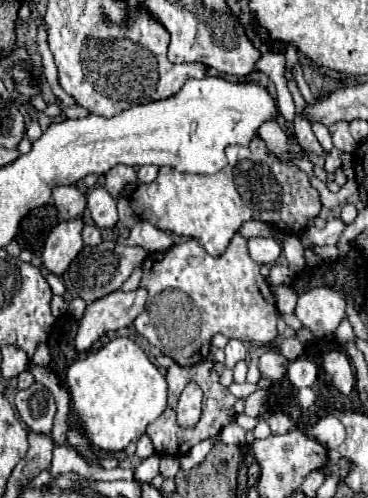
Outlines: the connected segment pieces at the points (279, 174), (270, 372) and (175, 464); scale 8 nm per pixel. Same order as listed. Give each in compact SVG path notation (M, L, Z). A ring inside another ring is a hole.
M255 136L249 146L229 146L229 162L217 174L185 174L171 166L159 168L151 184L139 186L131 194L131 208L159 230L195 238L211 256L219 256L245 220L263 220L279 226L279 230L291 230L287 234L299 234L319 214L321 200L305 172L279 160Z
M265 350L259 358L259 370L263 376L267 376L271 382L277 382L285 376L289 368L289 360L273 350Z
M165 456L161 458L161 476L163 478L173 478L179 470L179 458L177 456Z

